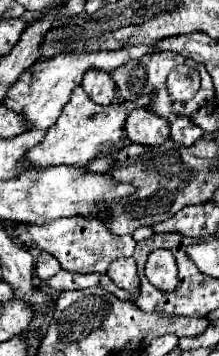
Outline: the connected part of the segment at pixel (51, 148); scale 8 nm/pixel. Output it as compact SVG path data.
M78 85L72 91L70 101L64 105L60 119L46 131L46 137L24 155L24 161L28 161L30 169L46 169L46 167L54 167L54 165L84 167L90 159L98 157L100 153L108 151L110 147L114 147L120 141L126 115L128 115L128 111L132 111L136 107L148 107L148 99L140 99L134 103L124 101L122 105L104 107L104 105L96 105L84 93L82 85Z

